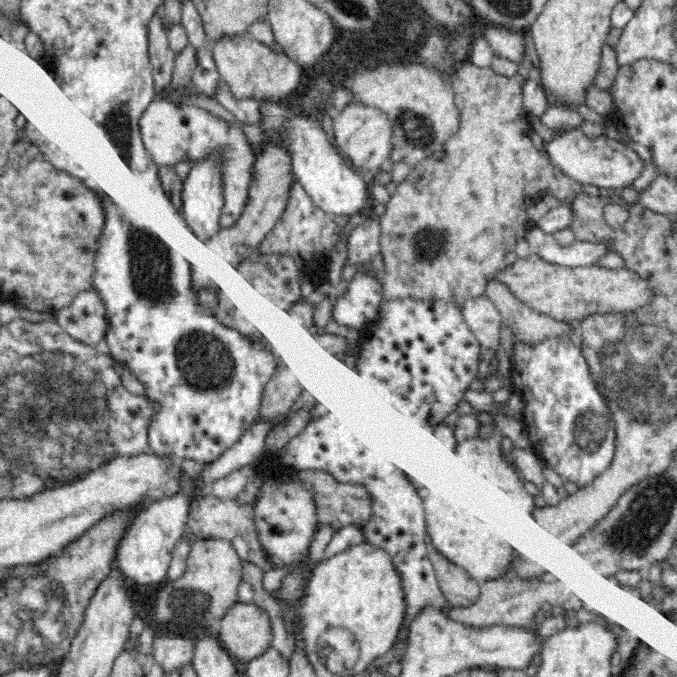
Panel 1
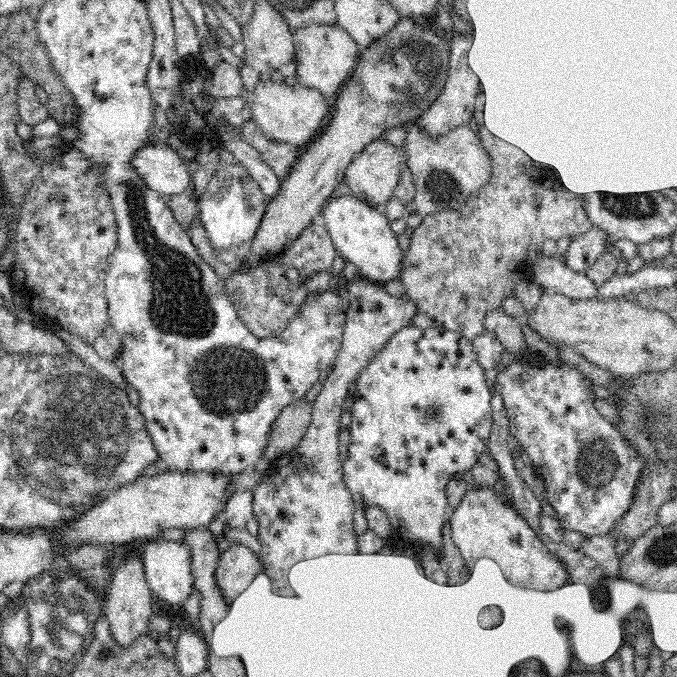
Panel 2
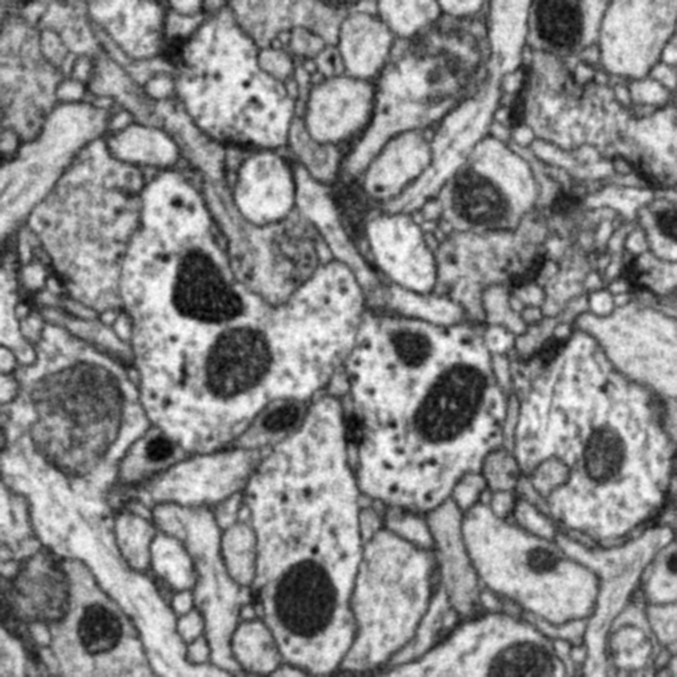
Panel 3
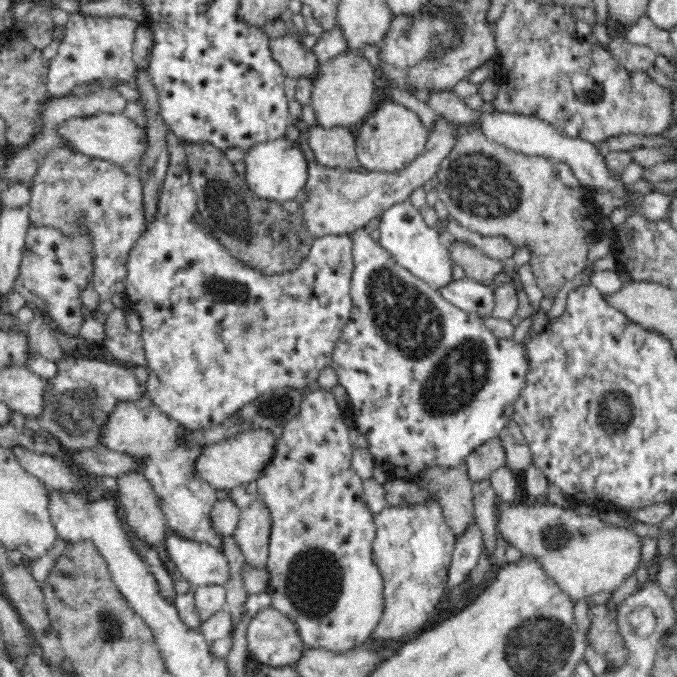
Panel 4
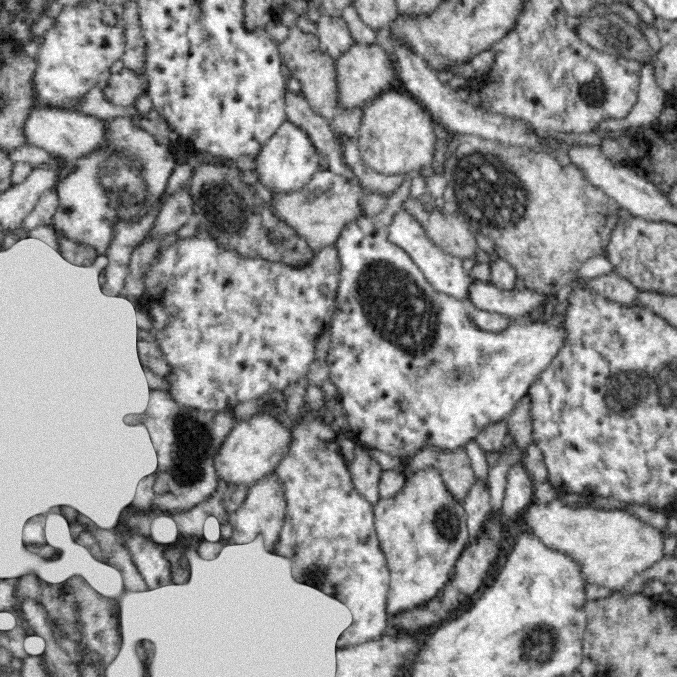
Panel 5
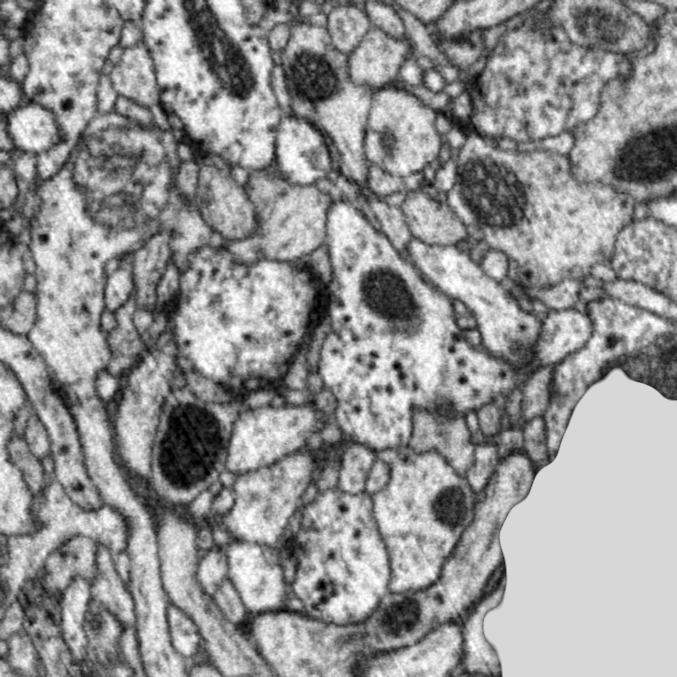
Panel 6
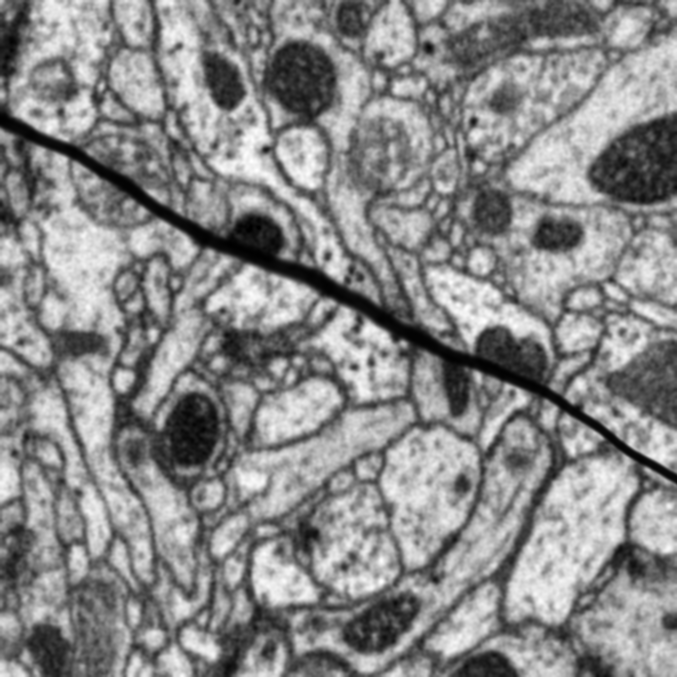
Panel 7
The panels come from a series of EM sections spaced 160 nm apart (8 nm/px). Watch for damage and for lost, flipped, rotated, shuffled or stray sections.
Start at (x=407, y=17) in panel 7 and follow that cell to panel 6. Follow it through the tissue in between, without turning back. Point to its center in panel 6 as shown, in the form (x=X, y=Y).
(x=378, y=59)

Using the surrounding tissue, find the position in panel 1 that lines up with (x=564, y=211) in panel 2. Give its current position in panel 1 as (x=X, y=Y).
(x=551, y=164)

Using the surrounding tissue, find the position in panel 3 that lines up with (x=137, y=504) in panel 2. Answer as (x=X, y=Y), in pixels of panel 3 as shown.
(x=140, y=485)

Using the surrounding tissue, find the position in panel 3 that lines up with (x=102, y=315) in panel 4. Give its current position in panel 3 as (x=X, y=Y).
(x=101, y=320)

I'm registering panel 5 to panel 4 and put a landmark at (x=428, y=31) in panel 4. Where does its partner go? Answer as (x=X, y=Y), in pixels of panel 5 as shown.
(x=428, y=31)

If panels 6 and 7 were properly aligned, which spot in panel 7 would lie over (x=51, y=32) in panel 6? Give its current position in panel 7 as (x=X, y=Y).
(x=43, y=46)

